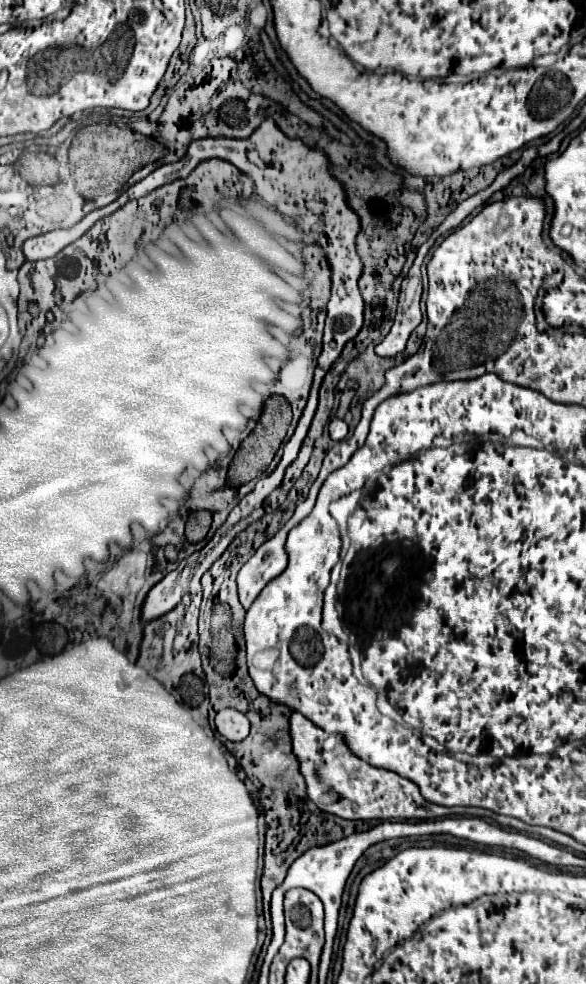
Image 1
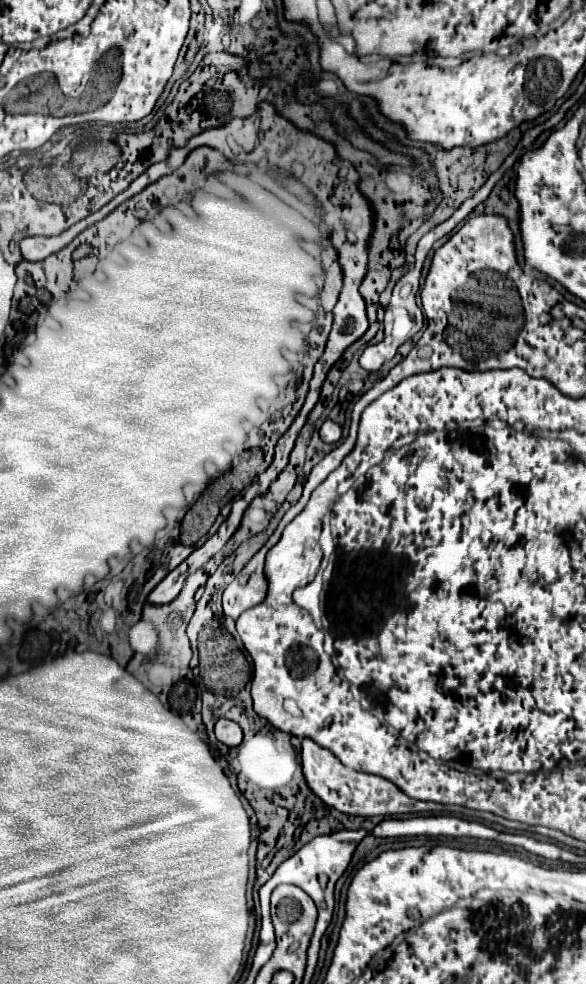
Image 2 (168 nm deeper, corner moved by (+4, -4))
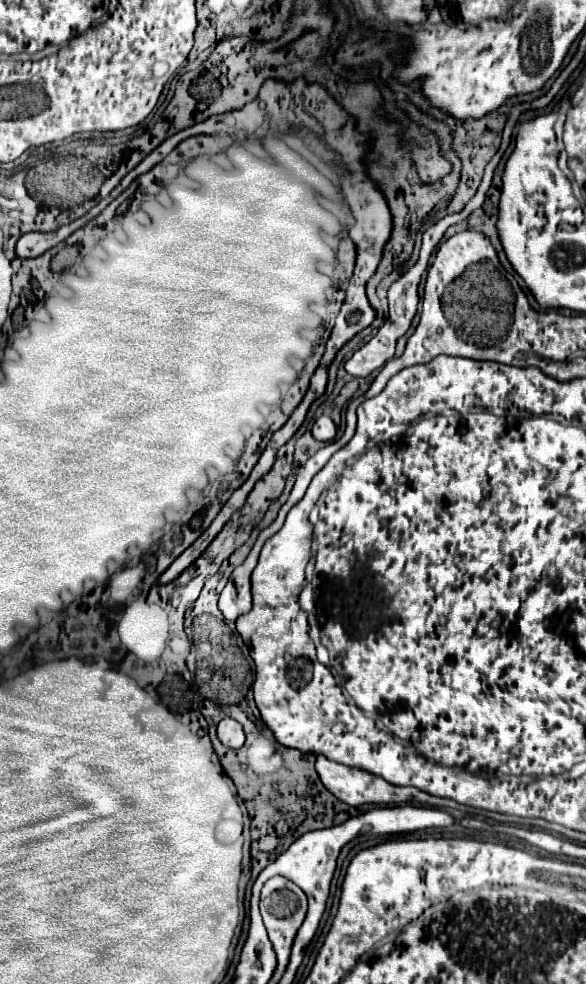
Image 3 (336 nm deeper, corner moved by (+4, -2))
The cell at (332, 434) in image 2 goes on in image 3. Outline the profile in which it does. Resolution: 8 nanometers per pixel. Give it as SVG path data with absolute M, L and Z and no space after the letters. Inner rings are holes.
M327 415L319 417L319 419L315 421L313 429L311 429L313 437L315 437L317 441L323 441L323 443L333 441L333 439L335 439L335 431L337 431L337 427L335 427L335 423L331 421L331 417L327 417Z

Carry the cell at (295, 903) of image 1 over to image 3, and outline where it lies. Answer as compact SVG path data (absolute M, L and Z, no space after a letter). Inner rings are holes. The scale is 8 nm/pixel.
M271 877L263 889L261 889L261 901L259 901L261 917L265 923L265 929L269 933L269 941L273 943L273 949L277 951L277 959L281 959L281 967L285 967L293 939L297 935L297 929L301 927L305 913L307 913L307 895L289 879L285 877Z

